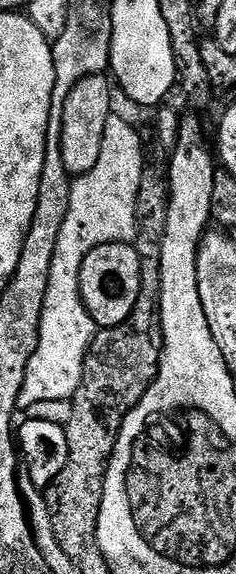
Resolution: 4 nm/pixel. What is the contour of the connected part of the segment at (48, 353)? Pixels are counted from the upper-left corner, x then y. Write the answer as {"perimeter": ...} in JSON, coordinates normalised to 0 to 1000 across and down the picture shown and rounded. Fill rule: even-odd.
{"perimeter":[[[466,200],[453,207],[436,256],[403,291],[322,310],[301,326],[284,375],[216,449],[216,486],[199,486],[199,521],[174,544],[157,610],[114,632],[97,674],[72,690],[72,713],[89,716],[119,716],[131,702],[199,702],[199,695],[288,699],[318,688],[352,653],[360,613],[419,573],[343,519],[352,451],[424,427],[492,420],[564,423],[581,416],[572,347],[623,293],[559,214],[496,202]]]}

